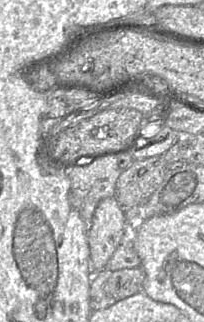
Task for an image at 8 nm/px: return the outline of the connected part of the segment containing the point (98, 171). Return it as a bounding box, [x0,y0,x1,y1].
[66,155,123,227]

